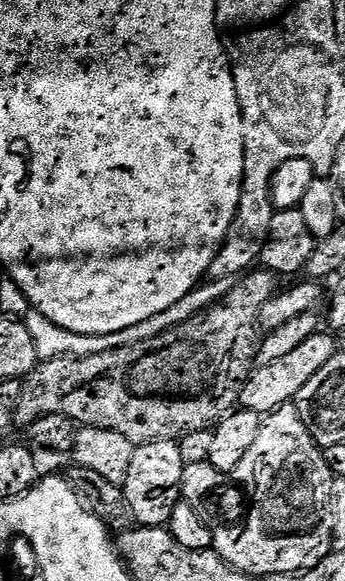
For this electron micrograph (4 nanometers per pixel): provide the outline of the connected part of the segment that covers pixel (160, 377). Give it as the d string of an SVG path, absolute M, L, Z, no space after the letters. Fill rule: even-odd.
M266 268L252 269L244 273L238 279L240 281L220 300L216 306L195 314L192 318L184 317L182 322L157 334L144 342L135 343L134 346L119 347L113 351L97 352L96 355L87 355L84 358L64 356L48 358L40 361L38 365L43 370L41 374L51 380L49 394L59 394L61 398L67 398L75 392L77 384L90 384L101 374L112 374L115 370L126 368L129 363L137 363L139 374L137 384L147 386L147 406L155 406L155 414L147 410L147 418L155 418L155 422L147 422L147 430L139 426L139 434L131 434L131 442L134 444L182 440L186 434L199 434L202 430L210 431L228 412L236 409L239 393L247 377L251 375L253 363L256 361L257 347L261 342L261 327L259 313L268 300L277 293L276 275Z

